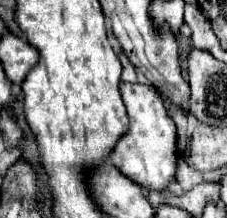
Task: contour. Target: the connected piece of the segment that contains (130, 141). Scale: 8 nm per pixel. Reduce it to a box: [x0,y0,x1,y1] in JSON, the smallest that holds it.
[110,83,178,191]

